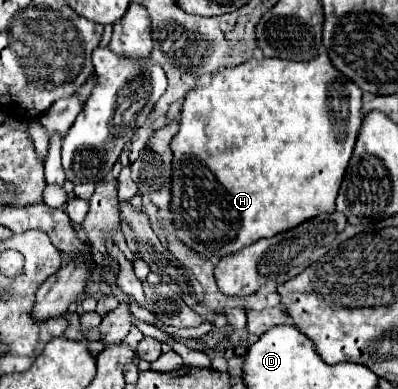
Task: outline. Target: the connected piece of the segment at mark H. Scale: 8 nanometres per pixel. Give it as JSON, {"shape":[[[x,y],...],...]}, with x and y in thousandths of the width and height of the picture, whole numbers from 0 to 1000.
{"shape":[[[804,136],[794,152],[779,157],[719,157],[719,152],[623,152],[608,167],[558,177],[533,193],[533,208],[523,219],[487,224],[457,270],[457,301],[452,301],[452,337],[437,347],[427,383],[437,393],[432,414],[432,568],[442,578],[442,609],[462,620],[477,640],[508,650],[508,656],[543,656],[563,661],[578,650],[603,645],[608,635],[658,614],[683,609],[704,594],[724,594],[759,568],[774,568],[804,548],[839,542],[839,517],[859,470],[859,455],[869,445],[879,398],[889,388],[889,368],[899,357],[899,342],[910,332],[910,234],[884,213],[864,188],[854,188],[819,136]]]}

